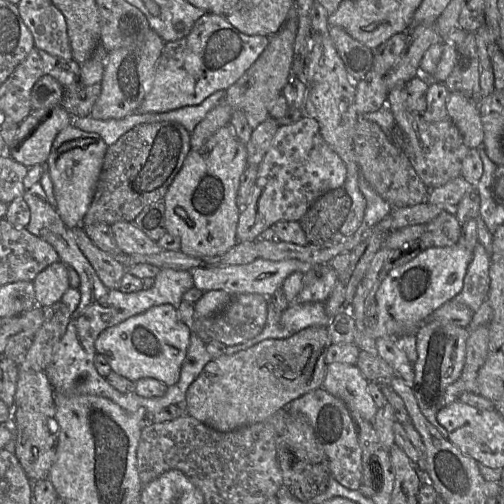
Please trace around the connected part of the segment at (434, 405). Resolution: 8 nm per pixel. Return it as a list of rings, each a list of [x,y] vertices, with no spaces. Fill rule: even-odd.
[[[486,299],[475,312],[467,327],[441,322],[426,322],[415,334],[417,360],[414,363],[415,377],[412,390],[422,414],[444,438],[448,438],[448,432],[437,421],[437,413],[446,405],[445,391],[461,376],[465,365],[466,342],[470,332],[481,325],[489,324],[492,315],[492,306],[490,301]]]

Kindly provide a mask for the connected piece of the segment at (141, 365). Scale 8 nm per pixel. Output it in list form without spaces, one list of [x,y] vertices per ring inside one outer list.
[[[161,304],[104,330],[95,340],[94,347],[96,353],[106,358],[116,374],[132,382],[152,378],[169,387],[180,378],[191,332],[191,328],[179,320],[176,307]]]

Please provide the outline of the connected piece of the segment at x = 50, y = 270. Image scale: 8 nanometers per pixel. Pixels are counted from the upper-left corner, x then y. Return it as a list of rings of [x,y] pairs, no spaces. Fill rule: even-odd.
[[[57,261],[37,274],[32,282],[37,305],[51,306],[59,301],[70,287],[67,266]]]

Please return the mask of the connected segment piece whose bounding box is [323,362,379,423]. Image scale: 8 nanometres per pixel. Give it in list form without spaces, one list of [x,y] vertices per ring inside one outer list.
[[[334,362],[326,366],[323,388],[340,399],[348,410],[356,410],[373,423],[379,408],[367,390],[368,383],[356,365]]]

